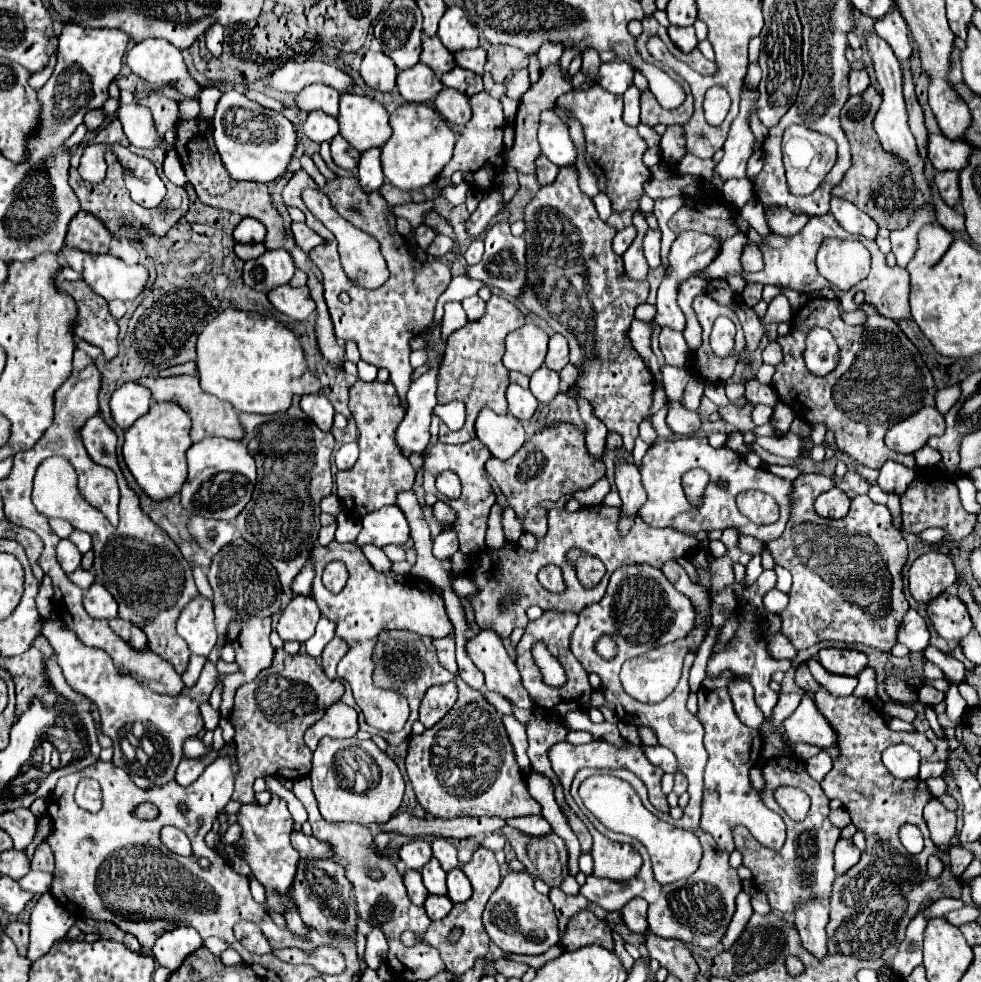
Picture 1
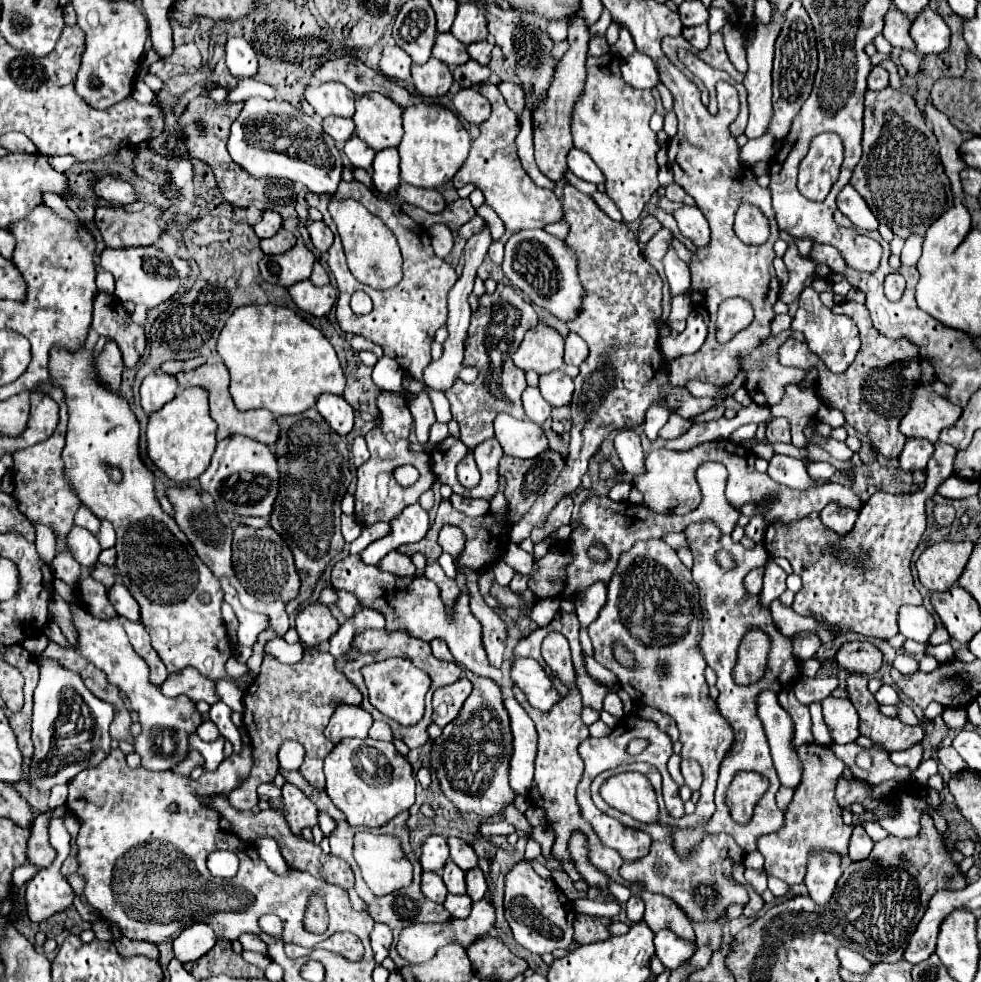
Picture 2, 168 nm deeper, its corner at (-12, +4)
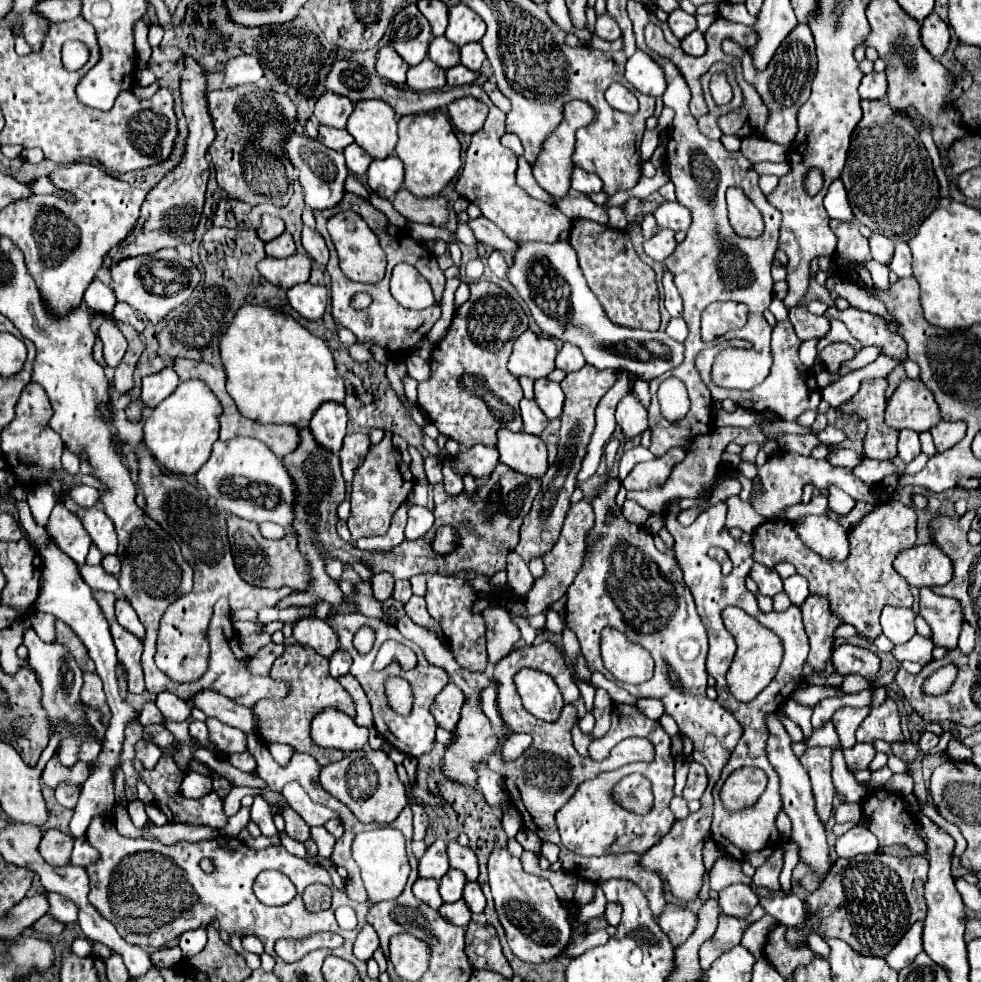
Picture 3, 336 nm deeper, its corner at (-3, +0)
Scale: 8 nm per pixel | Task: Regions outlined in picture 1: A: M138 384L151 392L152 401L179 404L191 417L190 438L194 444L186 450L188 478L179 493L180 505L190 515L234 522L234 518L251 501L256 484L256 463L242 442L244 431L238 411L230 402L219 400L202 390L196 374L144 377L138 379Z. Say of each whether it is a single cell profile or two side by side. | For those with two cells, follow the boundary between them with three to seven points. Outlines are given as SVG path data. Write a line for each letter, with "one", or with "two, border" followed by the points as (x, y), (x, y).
A: two, border (241, 441), (228, 437), (208, 436), (194, 442)

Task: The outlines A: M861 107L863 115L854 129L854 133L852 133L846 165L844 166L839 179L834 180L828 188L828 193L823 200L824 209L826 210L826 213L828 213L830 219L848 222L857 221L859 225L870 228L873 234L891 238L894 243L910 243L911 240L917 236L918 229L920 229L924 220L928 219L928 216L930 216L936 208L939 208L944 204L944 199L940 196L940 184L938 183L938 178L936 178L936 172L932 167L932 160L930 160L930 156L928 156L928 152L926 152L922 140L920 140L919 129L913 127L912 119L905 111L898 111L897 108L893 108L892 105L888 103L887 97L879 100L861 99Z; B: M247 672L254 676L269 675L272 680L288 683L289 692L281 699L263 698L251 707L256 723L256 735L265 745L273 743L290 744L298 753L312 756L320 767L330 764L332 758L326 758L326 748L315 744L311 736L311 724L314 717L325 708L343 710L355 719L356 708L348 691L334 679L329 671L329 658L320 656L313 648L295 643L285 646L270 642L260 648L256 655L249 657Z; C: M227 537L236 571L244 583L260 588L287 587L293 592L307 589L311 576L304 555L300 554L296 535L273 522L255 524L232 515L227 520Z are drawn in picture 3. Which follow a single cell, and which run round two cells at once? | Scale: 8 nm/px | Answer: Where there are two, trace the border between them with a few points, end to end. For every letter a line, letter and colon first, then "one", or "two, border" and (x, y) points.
A: two, border (839, 178), (843, 184), (855, 220)
B: two, border (285, 646), (279, 657), (273, 662), (269, 675)
C: two, border (259, 524), (259, 531), (268, 538), (275, 539), (288, 532)

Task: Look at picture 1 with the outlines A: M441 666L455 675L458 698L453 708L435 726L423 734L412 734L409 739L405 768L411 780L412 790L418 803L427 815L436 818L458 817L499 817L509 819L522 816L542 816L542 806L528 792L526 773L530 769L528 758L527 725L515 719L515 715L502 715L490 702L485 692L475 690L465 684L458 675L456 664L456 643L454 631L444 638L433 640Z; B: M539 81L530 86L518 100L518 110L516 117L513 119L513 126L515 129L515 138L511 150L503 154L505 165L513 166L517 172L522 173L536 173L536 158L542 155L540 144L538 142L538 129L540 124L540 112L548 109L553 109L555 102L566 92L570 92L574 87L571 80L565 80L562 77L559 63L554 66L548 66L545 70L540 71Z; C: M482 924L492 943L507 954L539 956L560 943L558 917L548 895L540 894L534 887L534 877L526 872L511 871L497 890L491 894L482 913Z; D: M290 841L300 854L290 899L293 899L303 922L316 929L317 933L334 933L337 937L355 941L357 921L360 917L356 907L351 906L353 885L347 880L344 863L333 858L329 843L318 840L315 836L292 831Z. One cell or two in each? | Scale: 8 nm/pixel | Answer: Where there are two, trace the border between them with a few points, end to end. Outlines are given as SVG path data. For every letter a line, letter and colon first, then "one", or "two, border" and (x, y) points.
A: two, border (502, 715), (502, 723), (512, 745), (516, 761), (520, 769), (525, 773)
B: one
C: one
D: two, border (334, 858), (317, 858), (300, 859)

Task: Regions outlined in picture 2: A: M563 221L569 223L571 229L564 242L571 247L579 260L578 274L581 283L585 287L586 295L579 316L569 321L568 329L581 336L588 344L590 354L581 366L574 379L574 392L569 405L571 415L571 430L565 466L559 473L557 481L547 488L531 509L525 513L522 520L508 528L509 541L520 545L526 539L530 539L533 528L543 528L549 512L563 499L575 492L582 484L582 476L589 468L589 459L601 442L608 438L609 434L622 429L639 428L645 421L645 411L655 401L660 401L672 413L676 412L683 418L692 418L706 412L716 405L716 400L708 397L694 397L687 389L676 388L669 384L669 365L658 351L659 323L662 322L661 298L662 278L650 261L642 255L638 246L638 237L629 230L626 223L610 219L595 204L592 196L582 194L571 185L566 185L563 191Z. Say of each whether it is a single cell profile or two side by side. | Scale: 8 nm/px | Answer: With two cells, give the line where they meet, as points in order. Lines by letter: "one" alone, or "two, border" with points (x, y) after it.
A: one

